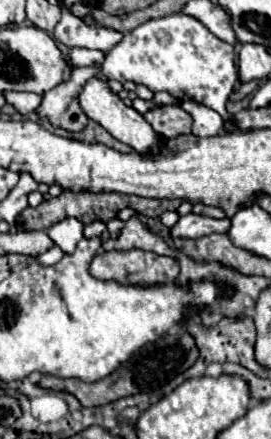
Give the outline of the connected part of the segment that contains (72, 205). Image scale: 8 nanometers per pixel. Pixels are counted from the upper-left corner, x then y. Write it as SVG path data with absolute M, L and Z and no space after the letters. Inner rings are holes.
M63 190L57 198L51 198L51 200L43 200L37 208L25 208L23 214L21 214L21 230L47 230L51 224L63 220L65 216L73 216L77 220L81 220L83 224L89 224L93 220L103 220L103 222L109 222L111 218L117 216L119 210L131 206L135 208L141 216L153 216L157 218L161 212L165 210L177 210L179 206L183 204L183 200L177 200L177 198L163 198L163 200L157 200L157 198L141 198L141 196L131 196L131 194L121 194L121 192L87 192L87 190L81 190L81 192L73 192L73 190Z

